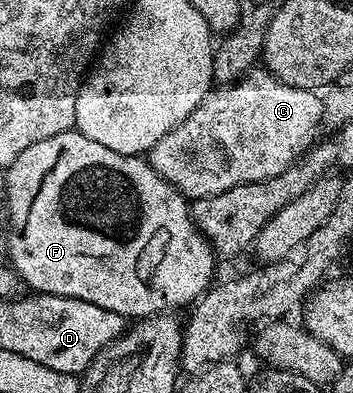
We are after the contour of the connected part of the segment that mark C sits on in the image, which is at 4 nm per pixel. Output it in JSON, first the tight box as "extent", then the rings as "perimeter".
{"extent":[149,68,323,200],"perimeter":[[[252,68],[231,85],[216,85],[212,88],[201,100],[201,104],[197,104],[197,108],[193,108],[193,112],[189,112],[189,116],[185,116],[185,120],[181,124],[177,124],[168,134],[161,136],[161,140],[157,140],[157,144],[149,151],[149,161],[154,170],[168,184],[175,187],[184,198],[194,200],[205,196],[217,196],[217,192],[225,192],[229,188],[237,188],[241,184],[249,184],[250,182],[264,182],[285,172],[285,168],[292,166],[296,159],[316,141],[315,133],[321,130],[322,126],[323,98],[316,91],[293,88],[289,84],[278,82],[265,68]]]}

